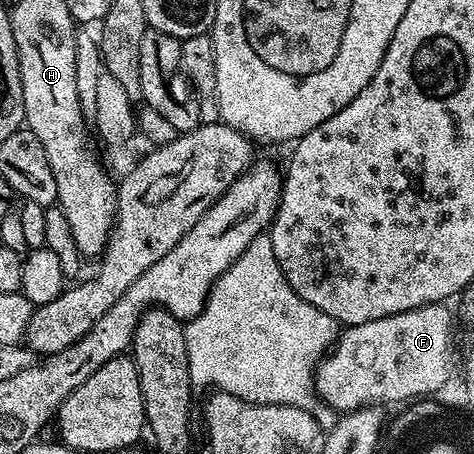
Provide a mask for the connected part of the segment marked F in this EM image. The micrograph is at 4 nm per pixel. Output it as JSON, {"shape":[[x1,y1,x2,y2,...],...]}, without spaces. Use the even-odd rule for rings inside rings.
{"shape":[[446,304,422,305,413,311,373,319,373,323,346,326,333,348,315,369,319,399,340,414,394,401,410,402,435,395,455,373,455,319]]}

